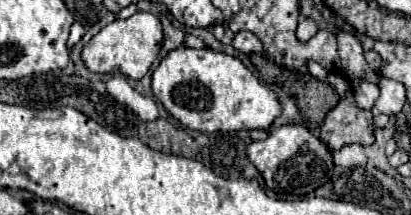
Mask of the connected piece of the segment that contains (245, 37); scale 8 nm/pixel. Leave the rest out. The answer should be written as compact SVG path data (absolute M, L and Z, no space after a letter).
M239 32L239 34L235 34L231 46L233 46L235 50L243 52L243 54L253 54L253 52L255 52L255 54L261 54L263 58L269 58L267 52L265 52L263 46L261 46L261 40L259 40L255 34L251 34L251 32Z

